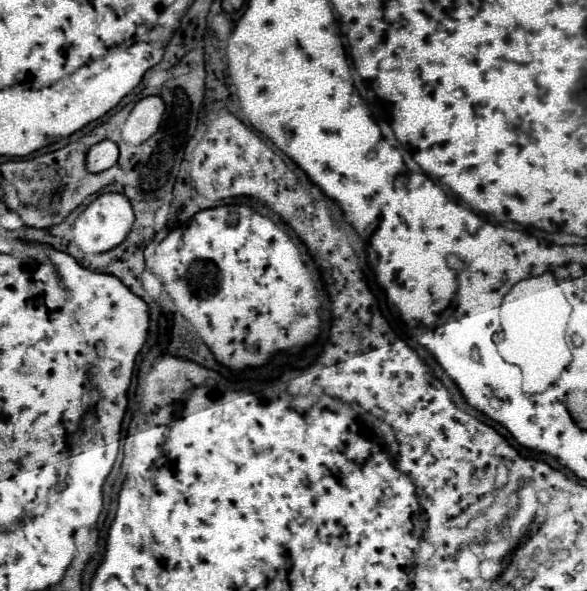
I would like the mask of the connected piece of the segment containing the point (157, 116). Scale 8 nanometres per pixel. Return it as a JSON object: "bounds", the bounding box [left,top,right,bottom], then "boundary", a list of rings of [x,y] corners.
{"bounds":[122,96,166,146],"boundary":[[[146,96],[140,102],[136,102],[136,106],[132,108],[122,128],[124,142],[136,146],[148,140],[158,130],[164,110],[166,110],[166,104],[162,104],[160,96]]]}

